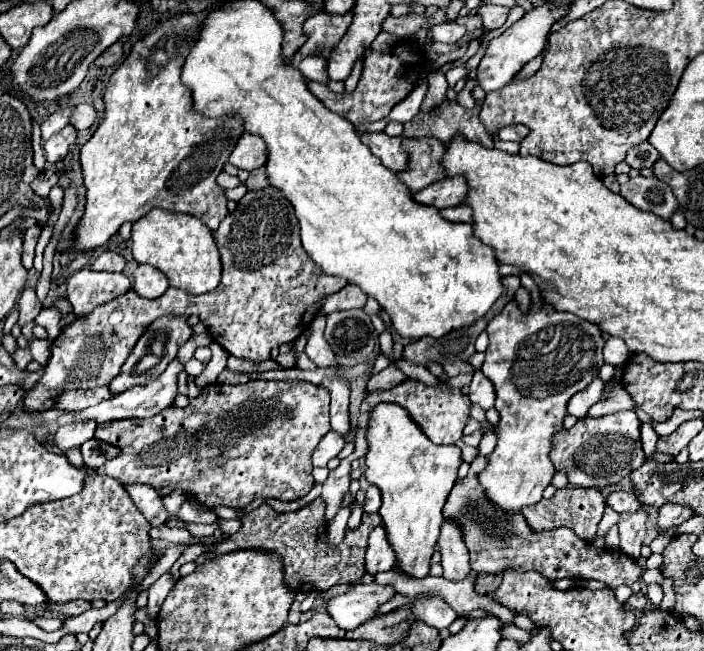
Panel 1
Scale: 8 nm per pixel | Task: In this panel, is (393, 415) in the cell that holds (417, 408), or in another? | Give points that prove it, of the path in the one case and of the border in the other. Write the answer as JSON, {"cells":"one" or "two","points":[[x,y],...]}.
{"cells":"two","points":[[369,447],[366,435],[369,427],[370,413],[380,403],[393,403],[404,408],[412,418],[412,421],[420,426],[424,435],[435,444]]}

